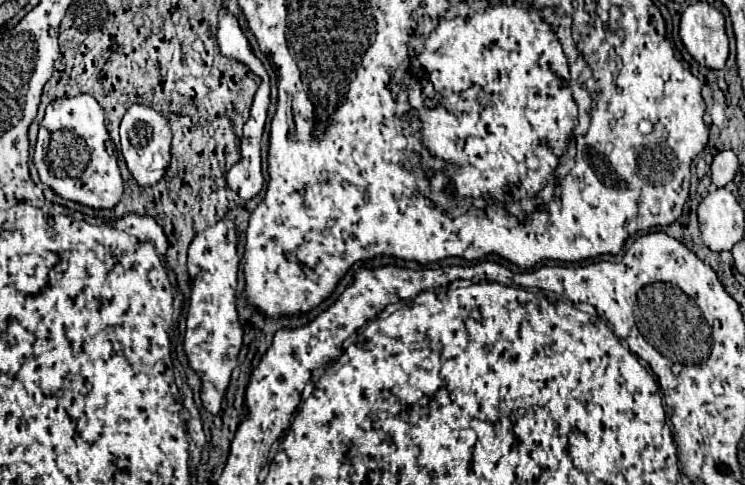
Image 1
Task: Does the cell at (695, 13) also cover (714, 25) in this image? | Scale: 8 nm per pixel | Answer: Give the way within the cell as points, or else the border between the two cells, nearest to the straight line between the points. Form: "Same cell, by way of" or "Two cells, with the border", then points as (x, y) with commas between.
Same cell, by way of (706, 18)

